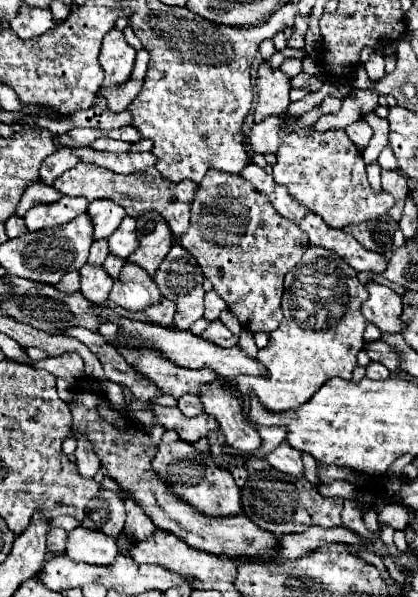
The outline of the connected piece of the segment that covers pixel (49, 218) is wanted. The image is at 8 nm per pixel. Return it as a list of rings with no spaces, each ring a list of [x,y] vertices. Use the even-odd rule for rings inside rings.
[[[60,197],[56,203],[50,203],[50,205],[34,205],[26,213],[24,221],[28,231],[56,227],[86,213],[88,205],[90,203],[86,203],[84,197]]]

